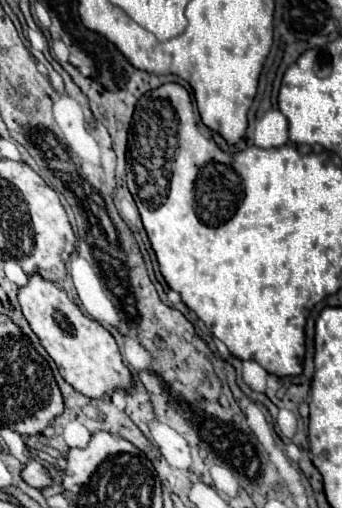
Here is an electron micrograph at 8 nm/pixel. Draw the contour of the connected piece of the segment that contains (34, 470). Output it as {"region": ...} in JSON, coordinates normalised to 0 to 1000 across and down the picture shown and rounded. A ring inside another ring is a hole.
{"region":[[[85,906],[85,909],[73,913],[73,921],[67,921],[67,945],[73,945],[85,957],[114,961],[114,965],[149,957],[149,937],[143,937],[137,921],[132,921],[120,909],[108,909],[108,906]]]}

